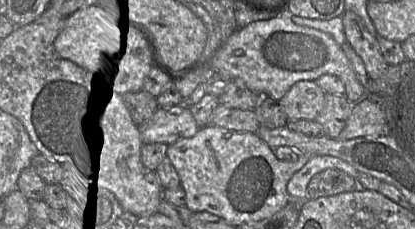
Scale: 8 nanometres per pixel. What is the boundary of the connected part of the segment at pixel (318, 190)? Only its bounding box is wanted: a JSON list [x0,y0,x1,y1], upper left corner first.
[309,169,357,200]

